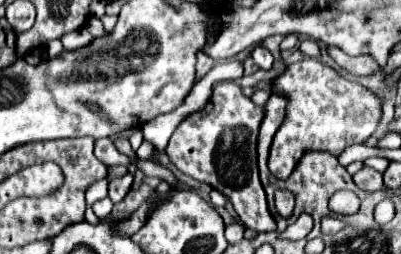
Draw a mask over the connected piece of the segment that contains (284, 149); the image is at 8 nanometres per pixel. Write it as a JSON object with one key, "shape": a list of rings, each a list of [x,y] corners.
{"shape":[[[304,58],[290,64],[284,74],[274,80],[264,80],[254,86],[254,90],[280,90],[288,100],[286,116],[272,140],[268,168],[276,178],[286,180],[288,174],[296,168],[298,160],[308,150],[326,150],[334,156],[340,156],[342,150],[350,144],[366,142],[382,118],[382,98],[360,82],[346,80],[334,68],[314,60]]]}

